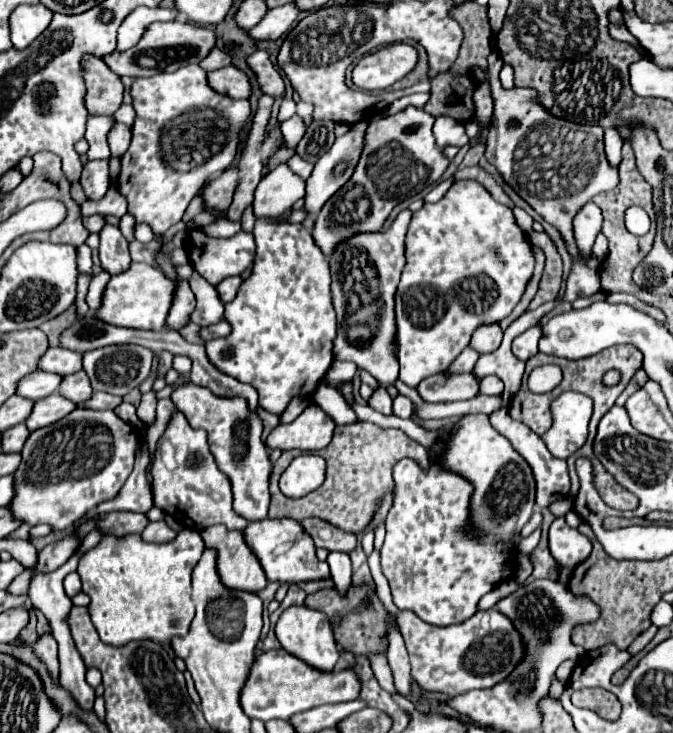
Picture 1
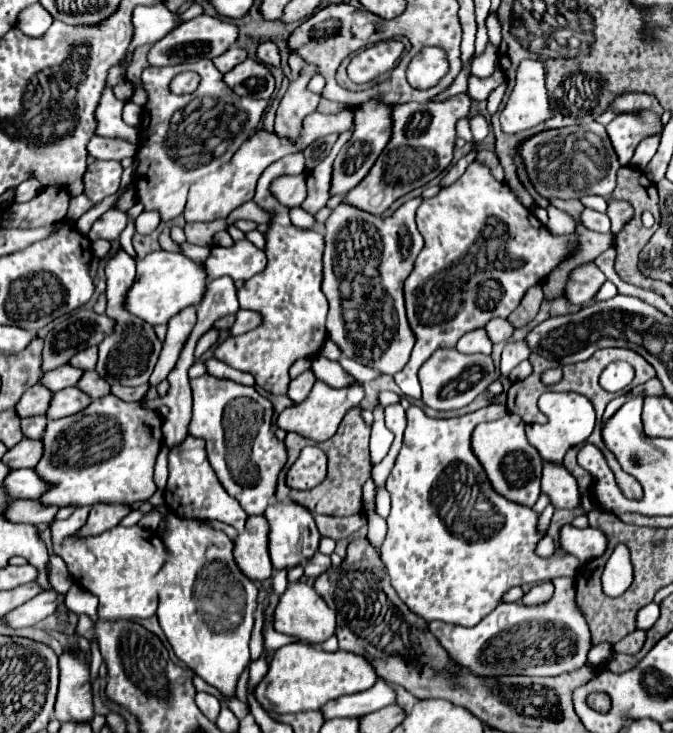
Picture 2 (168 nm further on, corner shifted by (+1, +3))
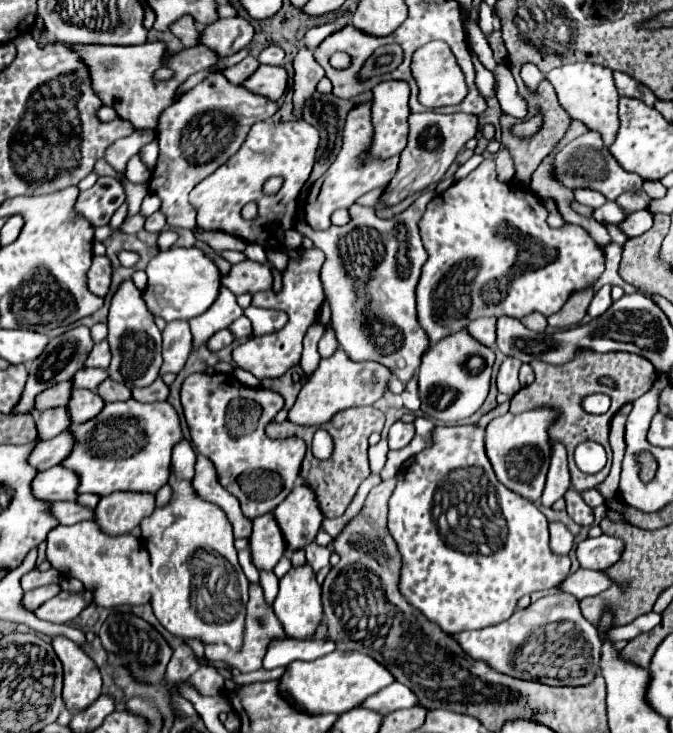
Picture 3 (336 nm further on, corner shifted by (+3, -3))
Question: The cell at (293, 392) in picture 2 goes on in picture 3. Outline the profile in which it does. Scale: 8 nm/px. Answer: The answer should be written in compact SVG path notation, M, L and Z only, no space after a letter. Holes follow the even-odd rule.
M316 322L314 326L310 326L310 330L304 336L304 352L302 352L302 360L300 360L300 368L302 368L302 382L306 382L312 372L318 368L320 362L320 354L318 354L318 340L324 334L324 326L320 322Z

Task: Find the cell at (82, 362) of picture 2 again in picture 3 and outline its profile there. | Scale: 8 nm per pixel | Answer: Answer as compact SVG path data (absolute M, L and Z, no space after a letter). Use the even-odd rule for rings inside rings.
M98 342L92 348L92 352L90 352L88 360L84 362L84 366L86 368L108 368L108 364L110 364L110 348L108 348L108 342Z

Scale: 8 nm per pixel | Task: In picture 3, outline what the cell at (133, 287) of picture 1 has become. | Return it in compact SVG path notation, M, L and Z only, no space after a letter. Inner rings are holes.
M168 248L160 250L146 266L148 284L142 292L142 298L152 312L166 322L172 320L190 320L206 312L218 296L220 290L220 272L218 268L198 250L198 248Z

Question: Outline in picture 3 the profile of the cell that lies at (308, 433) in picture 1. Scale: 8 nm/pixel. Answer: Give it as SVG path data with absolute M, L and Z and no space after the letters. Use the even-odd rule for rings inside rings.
M336 350L334 356L320 360L318 370L302 386L296 404L288 412L288 420L298 426L322 426L332 420L336 412L342 412L352 406L370 406L386 392L390 376L390 370L382 364L356 364L342 350Z

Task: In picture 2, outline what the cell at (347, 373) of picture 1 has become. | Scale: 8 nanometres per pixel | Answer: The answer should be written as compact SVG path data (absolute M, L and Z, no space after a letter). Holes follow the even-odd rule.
M342 358L342 360L340 360L340 366L342 366L350 376L354 376L354 378L360 380L360 382L370 382L370 380L376 380L376 378L380 376L378 370L368 368L368 366L364 366L364 364L358 364L356 360L350 360L350 358Z

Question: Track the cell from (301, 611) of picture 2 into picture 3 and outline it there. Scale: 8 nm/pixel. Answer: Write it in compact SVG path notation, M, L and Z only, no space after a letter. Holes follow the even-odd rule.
M308 564L300 568L290 568L290 572L284 578L280 578L280 592L272 608L288 638L310 640L316 634L316 628L320 626L324 614L322 614L322 602L320 602L320 584L316 582L316 576Z

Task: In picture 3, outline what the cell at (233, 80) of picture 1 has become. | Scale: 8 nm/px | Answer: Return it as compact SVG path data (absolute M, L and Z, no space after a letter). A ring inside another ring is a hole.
M260 66L242 86L260 96L268 96L268 100L278 100L286 88L286 70L282 66Z

